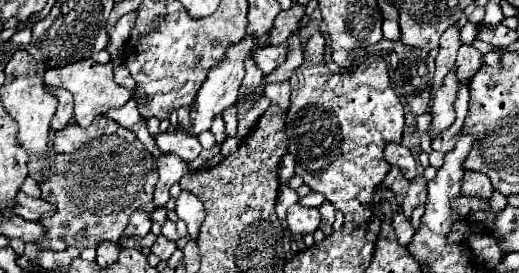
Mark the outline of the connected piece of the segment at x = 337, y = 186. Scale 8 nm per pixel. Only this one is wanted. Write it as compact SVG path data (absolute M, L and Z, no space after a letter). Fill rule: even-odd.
M320 33L312 35L304 47L304 65L290 77L292 99L286 113L286 135L290 139L288 151L296 161L296 175L300 175L312 191L322 193L338 211L344 213L344 227L360 227L370 221L374 191L390 171L390 165L384 159L384 147L388 143L402 141L404 111L400 99L390 87L388 69L382 57L370 57L354 71L346 71L342 75L332 73L326 67L325 51L326 39Z

